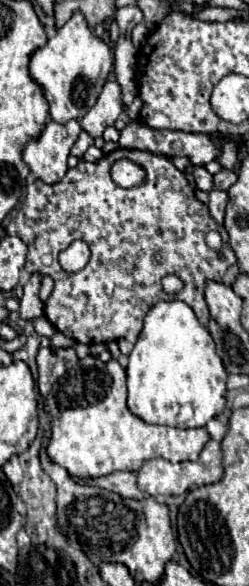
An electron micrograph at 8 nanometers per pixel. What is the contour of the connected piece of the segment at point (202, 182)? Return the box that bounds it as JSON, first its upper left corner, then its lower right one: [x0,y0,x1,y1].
[192,166,212,192]

